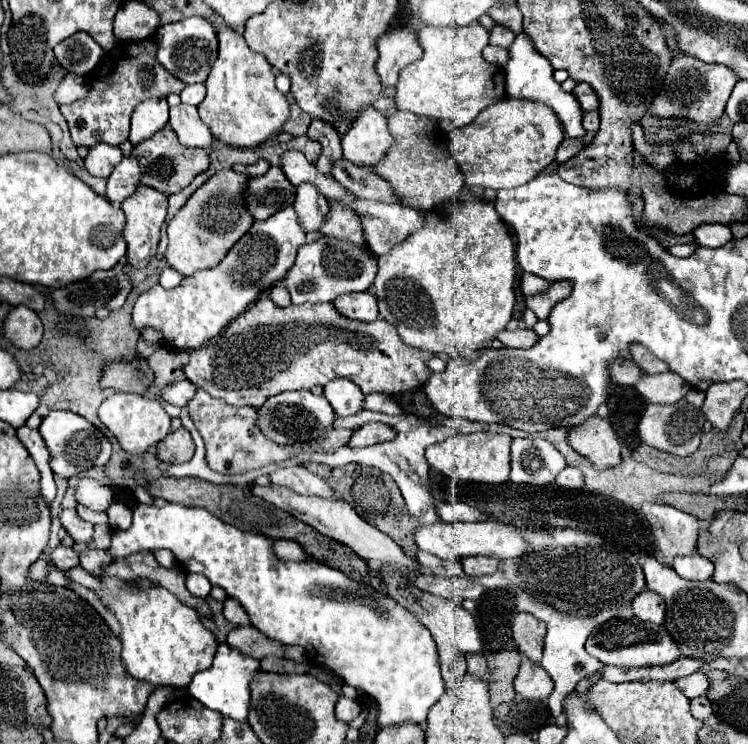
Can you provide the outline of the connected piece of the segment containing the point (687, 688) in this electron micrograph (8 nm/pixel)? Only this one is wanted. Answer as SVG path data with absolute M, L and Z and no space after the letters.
M695 672L693 676L679 678L679 680L675 680L675 684L677 684L677 688L679 688L687 698L705 696L705 694L707 694L707 688L709 688L707 676L705 676L703 672Z

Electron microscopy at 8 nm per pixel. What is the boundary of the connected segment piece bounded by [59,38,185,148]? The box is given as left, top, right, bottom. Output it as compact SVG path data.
M153 38L141 42L119 42L111 52L107 52L101 66L93 72L97 78L87 78L87 96L73 104L59 106L69 122L71 138L77 146L91 148L99 142L119 146L129 136L129 118L139 102L147 98L165 98L173 92L179 94L185 88L181 80L161 68L155 52L157 42Z

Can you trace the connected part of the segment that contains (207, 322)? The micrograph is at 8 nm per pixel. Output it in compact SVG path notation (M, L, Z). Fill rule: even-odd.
M287 206L285 210L275 212L271 218L255 222L217 266L183 278L183 282L171 290L165 290L157 284L143 292L133 308L135 328L139 332L145 328L161 332L163 342L169 348L201 348L231 320L255 304L263 290L273 288L285 278L301 244L305 244L305 230L299 224L293 206Z

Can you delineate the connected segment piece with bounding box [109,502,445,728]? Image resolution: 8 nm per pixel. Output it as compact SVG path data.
M139 504L133 510L133 524L127 530L113 530L111 554L117 558L129 556L139 550L159 550L167 548L175 554L177 566L183 572L199 572L207 576L211 586L219 586L227 592L229 598L237 600L251 624L261 630L267 638L277 640L281 644L299 644L311 654L319 654L319 662L331 668L345 684L353 686L369 694L379 704L377 726L387 728L395 724L415 722L423 724L427 720L429 708L443 696L443 680L439 670L439 658L435 642L425 626L417 622L413 614L409 614L403 606L399 606L393 598L377 592L373 586L357 584L349 580L343 572L329 568L317 560L303 562L281 562L273 550L273 540L243 532L235 526L229 526L209 514L205 508L189 508L181 504L165 504L165 506L147 506Z

